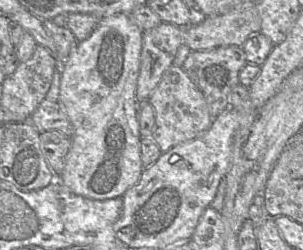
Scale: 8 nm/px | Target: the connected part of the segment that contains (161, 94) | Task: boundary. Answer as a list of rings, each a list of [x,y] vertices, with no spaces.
[[[172,65],[162,76],[148,99],[155,111],[153,139],[162,153],[202,135],[213,121],[202,92],[182,67]]]

